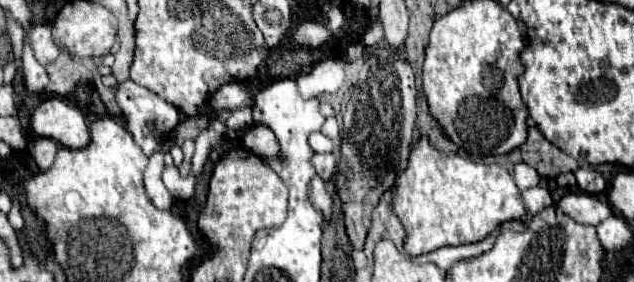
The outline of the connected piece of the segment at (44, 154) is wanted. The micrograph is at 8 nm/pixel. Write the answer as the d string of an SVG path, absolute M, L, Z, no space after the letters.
M40 137L40 139L36 139L34 145L32 145L32 157L34 157L34 161L38 163L38 167L40 167L42 171L48 169L48 167L54 163L56 151L58 151L58 143L56 143L54 139Z

